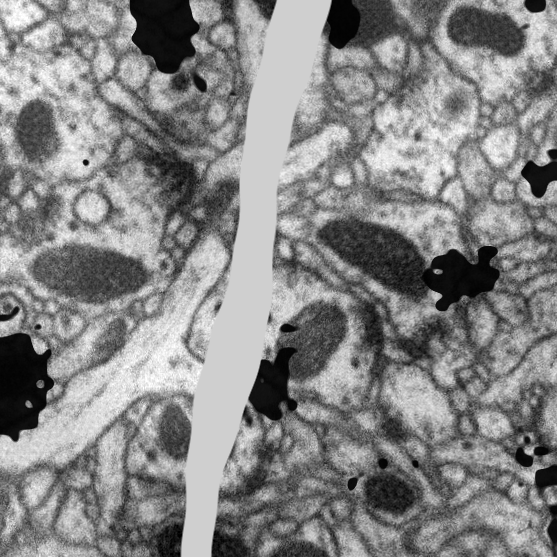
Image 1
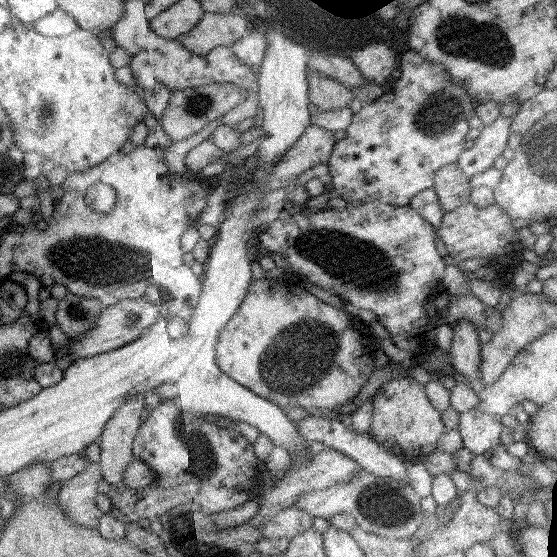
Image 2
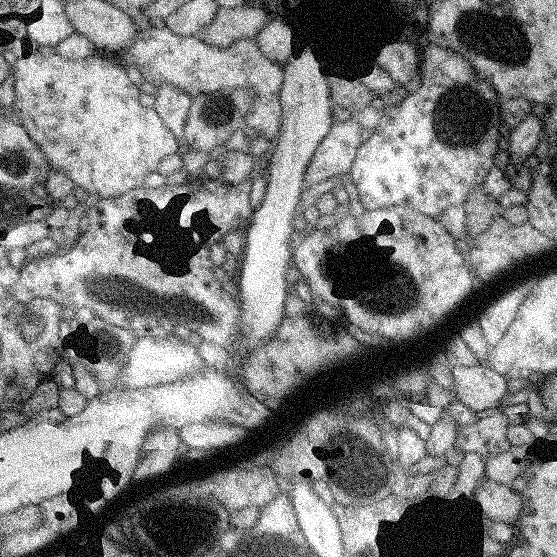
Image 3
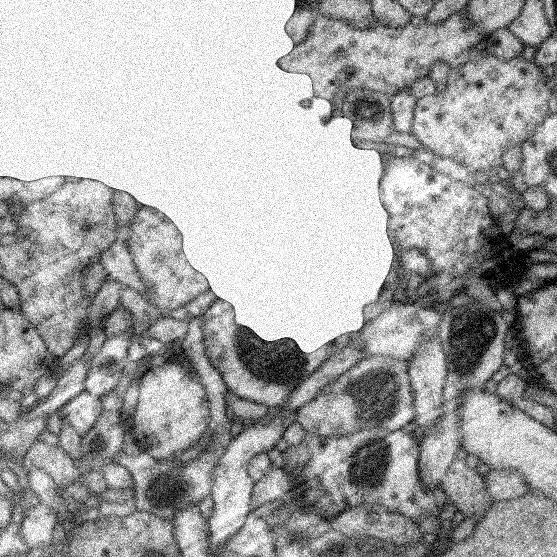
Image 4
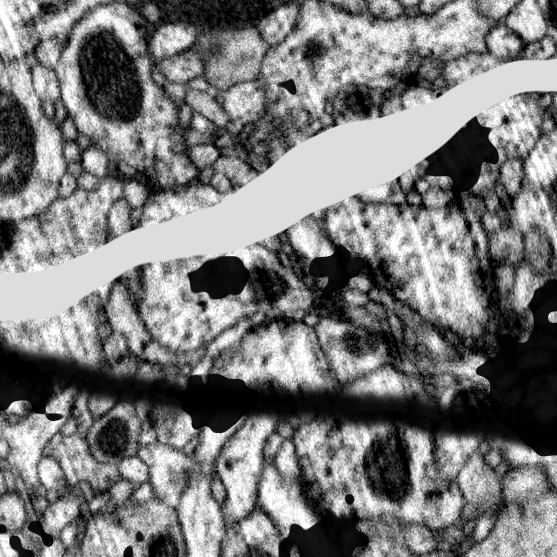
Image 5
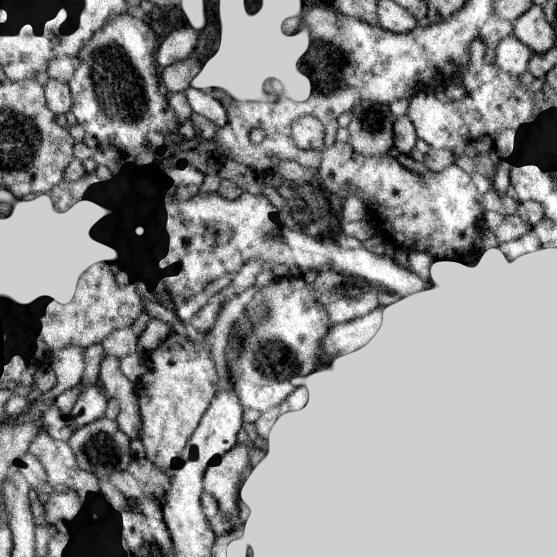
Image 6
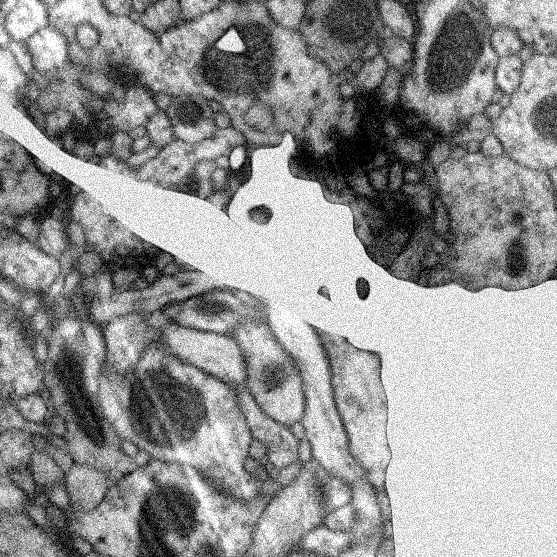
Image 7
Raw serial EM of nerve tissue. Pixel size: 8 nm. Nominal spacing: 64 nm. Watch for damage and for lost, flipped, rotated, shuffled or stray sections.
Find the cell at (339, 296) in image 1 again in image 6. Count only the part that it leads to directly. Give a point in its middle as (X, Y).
(268, 363)

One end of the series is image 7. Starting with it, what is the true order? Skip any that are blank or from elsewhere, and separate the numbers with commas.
7, 6, 5, 4, 3, 2, 1

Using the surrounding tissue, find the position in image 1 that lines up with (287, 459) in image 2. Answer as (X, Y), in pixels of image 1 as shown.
(294, 446)

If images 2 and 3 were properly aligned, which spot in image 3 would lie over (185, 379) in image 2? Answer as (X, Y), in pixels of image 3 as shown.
(216, 397)

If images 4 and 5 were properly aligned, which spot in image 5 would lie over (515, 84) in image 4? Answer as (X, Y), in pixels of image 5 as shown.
(517, 107)

